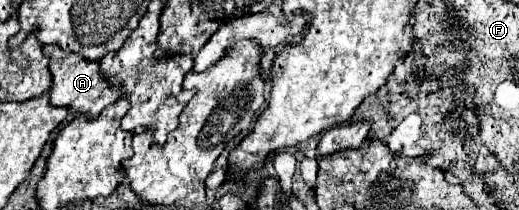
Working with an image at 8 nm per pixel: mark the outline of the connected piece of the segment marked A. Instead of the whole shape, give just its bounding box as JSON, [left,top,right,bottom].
[43,46,121,116]

